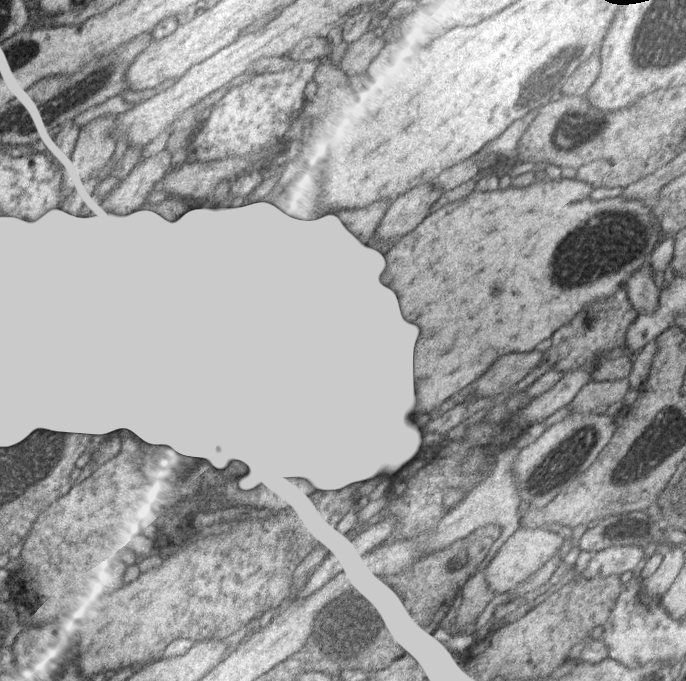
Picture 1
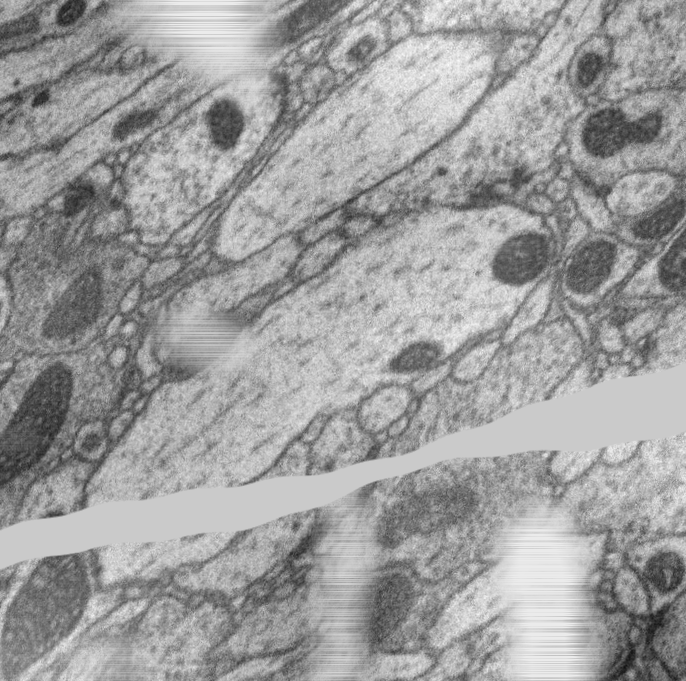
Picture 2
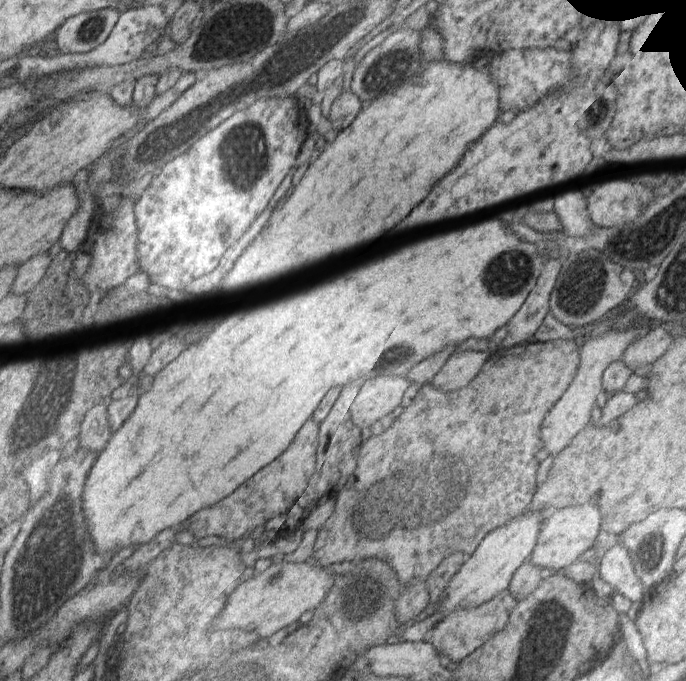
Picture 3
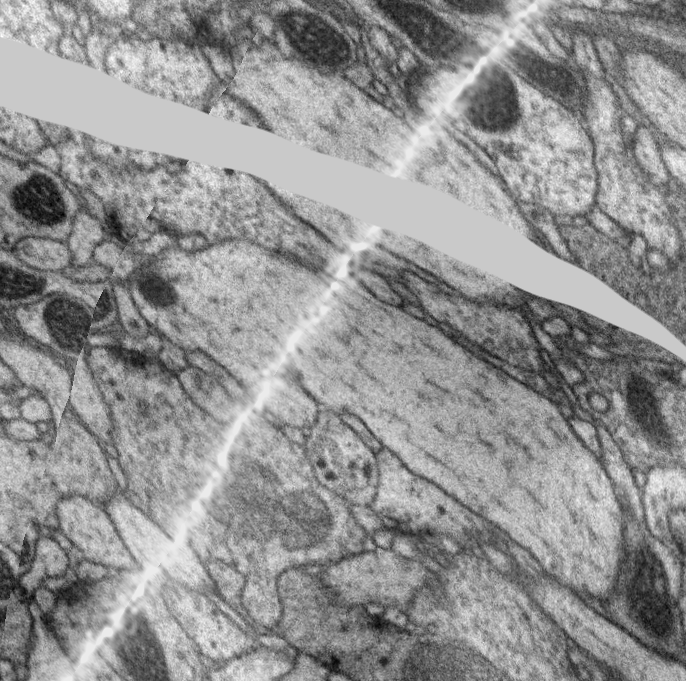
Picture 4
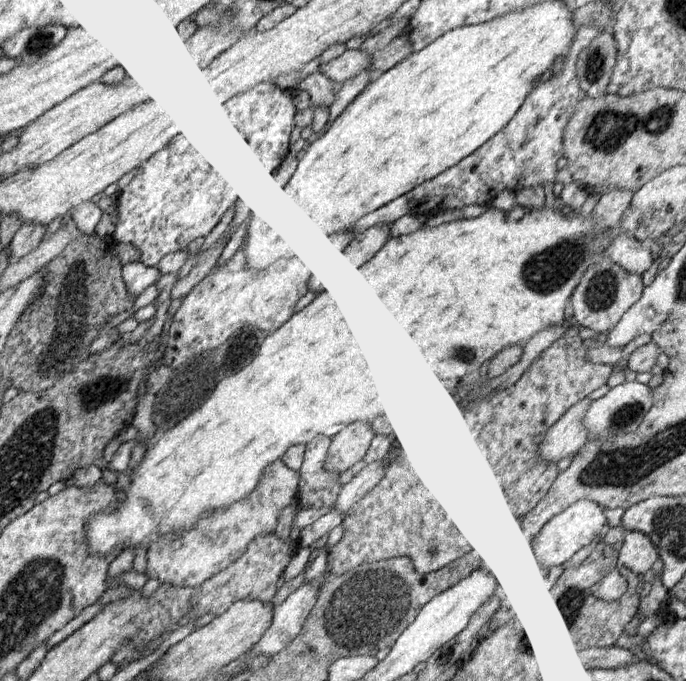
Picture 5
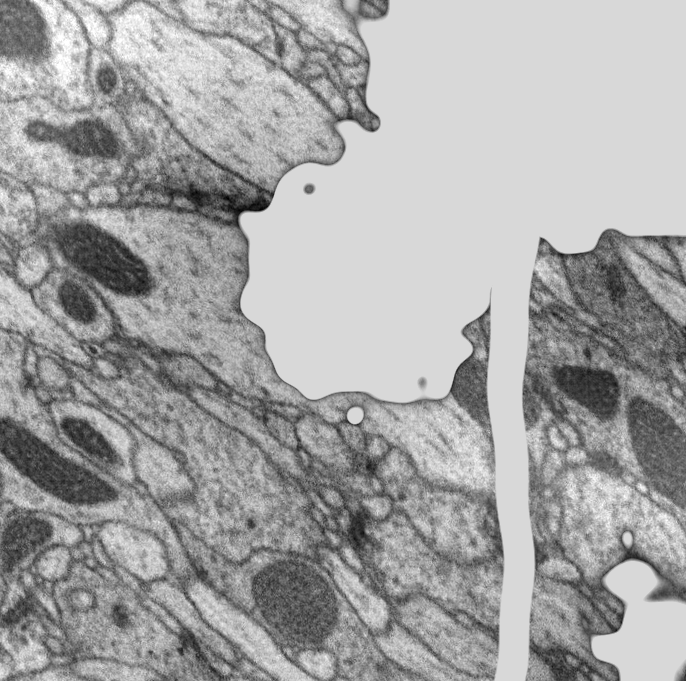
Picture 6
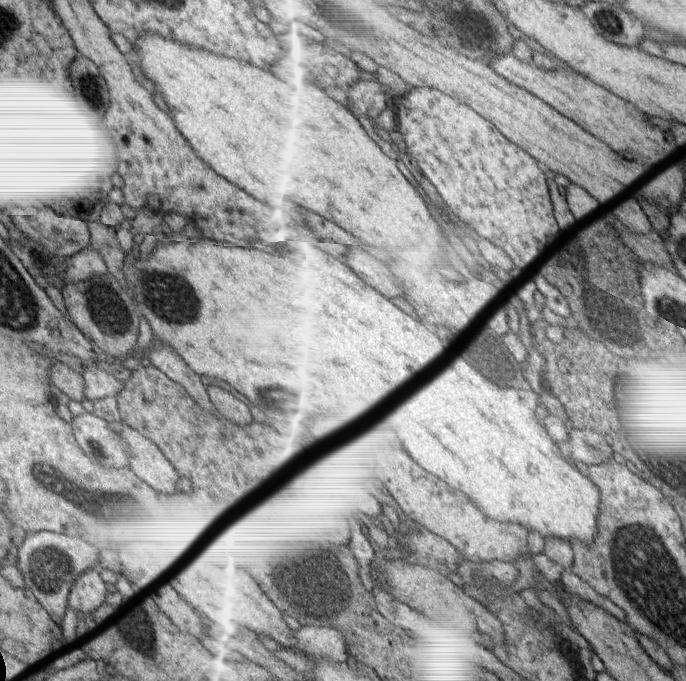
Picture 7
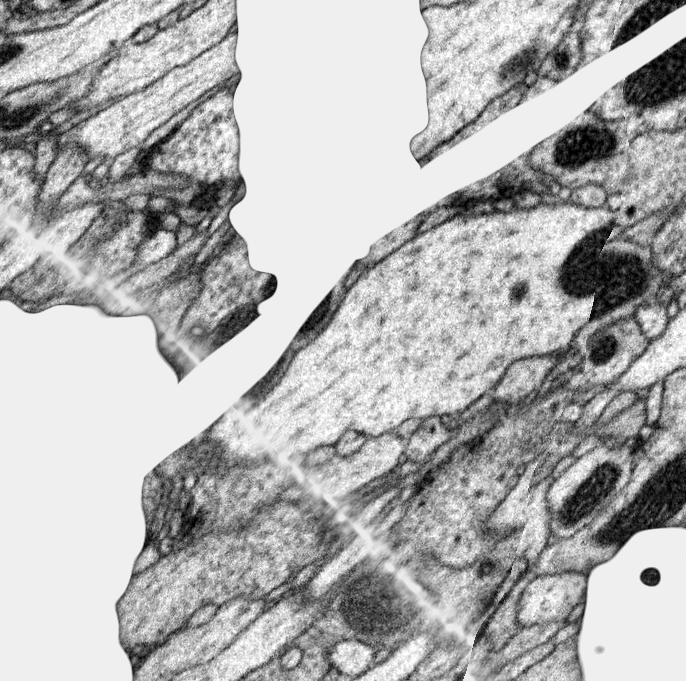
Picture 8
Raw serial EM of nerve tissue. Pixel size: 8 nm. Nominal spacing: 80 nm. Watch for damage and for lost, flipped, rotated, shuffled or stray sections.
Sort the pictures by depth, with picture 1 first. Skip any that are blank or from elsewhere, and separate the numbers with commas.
1, 8, 6, 5, 7, 2, 3, 4

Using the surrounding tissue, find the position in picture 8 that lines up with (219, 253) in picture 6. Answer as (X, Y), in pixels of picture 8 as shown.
(475, 256)

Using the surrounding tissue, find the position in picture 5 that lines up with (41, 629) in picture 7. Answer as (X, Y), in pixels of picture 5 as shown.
(685, 591)

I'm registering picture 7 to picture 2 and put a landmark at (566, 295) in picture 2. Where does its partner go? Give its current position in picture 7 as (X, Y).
(132, 338)

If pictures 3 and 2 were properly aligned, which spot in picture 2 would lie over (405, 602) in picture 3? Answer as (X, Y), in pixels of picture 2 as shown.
(421, 610)

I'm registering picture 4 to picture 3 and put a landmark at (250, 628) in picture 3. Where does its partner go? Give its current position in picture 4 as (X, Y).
(431, 614)

